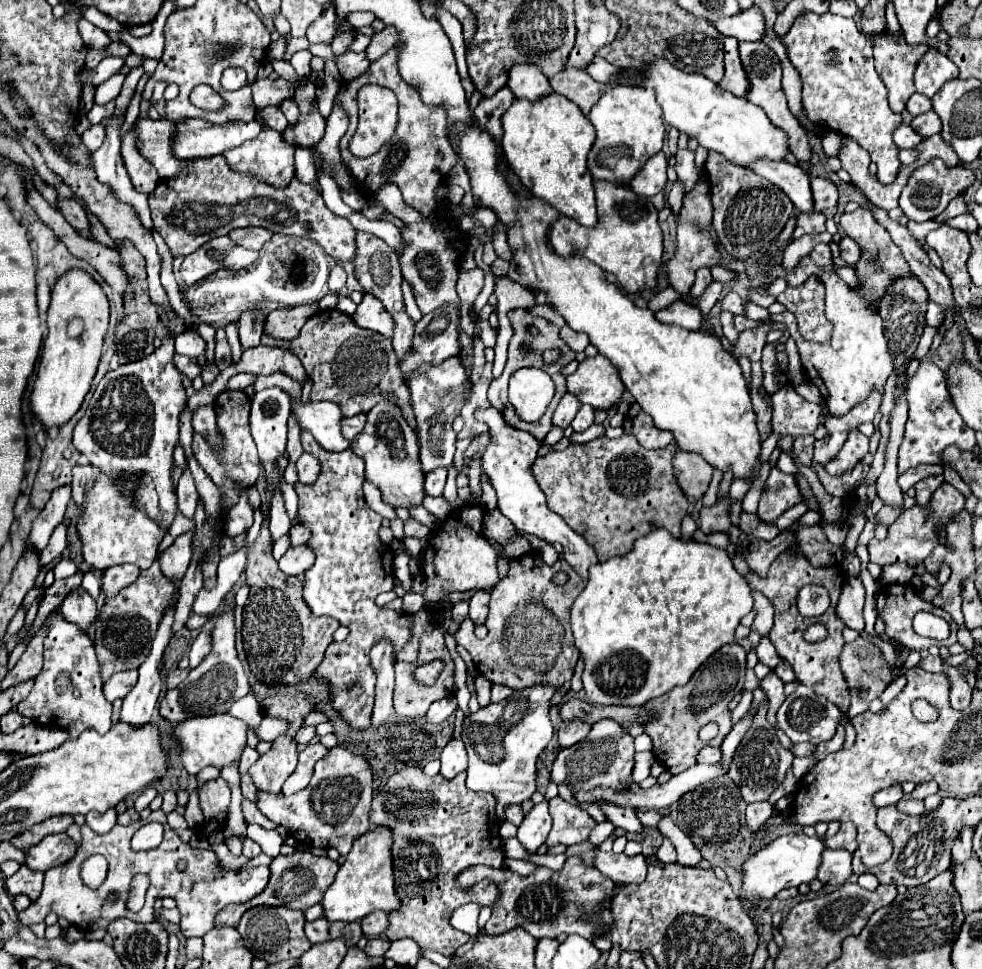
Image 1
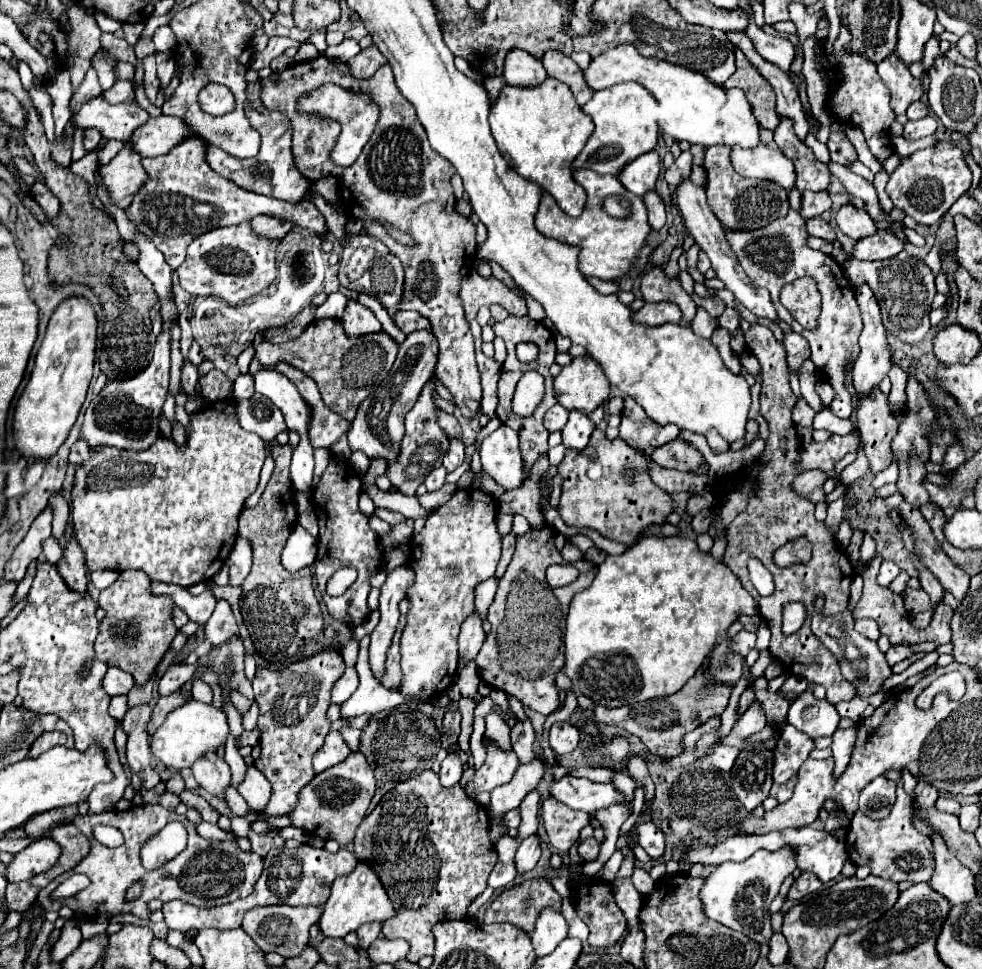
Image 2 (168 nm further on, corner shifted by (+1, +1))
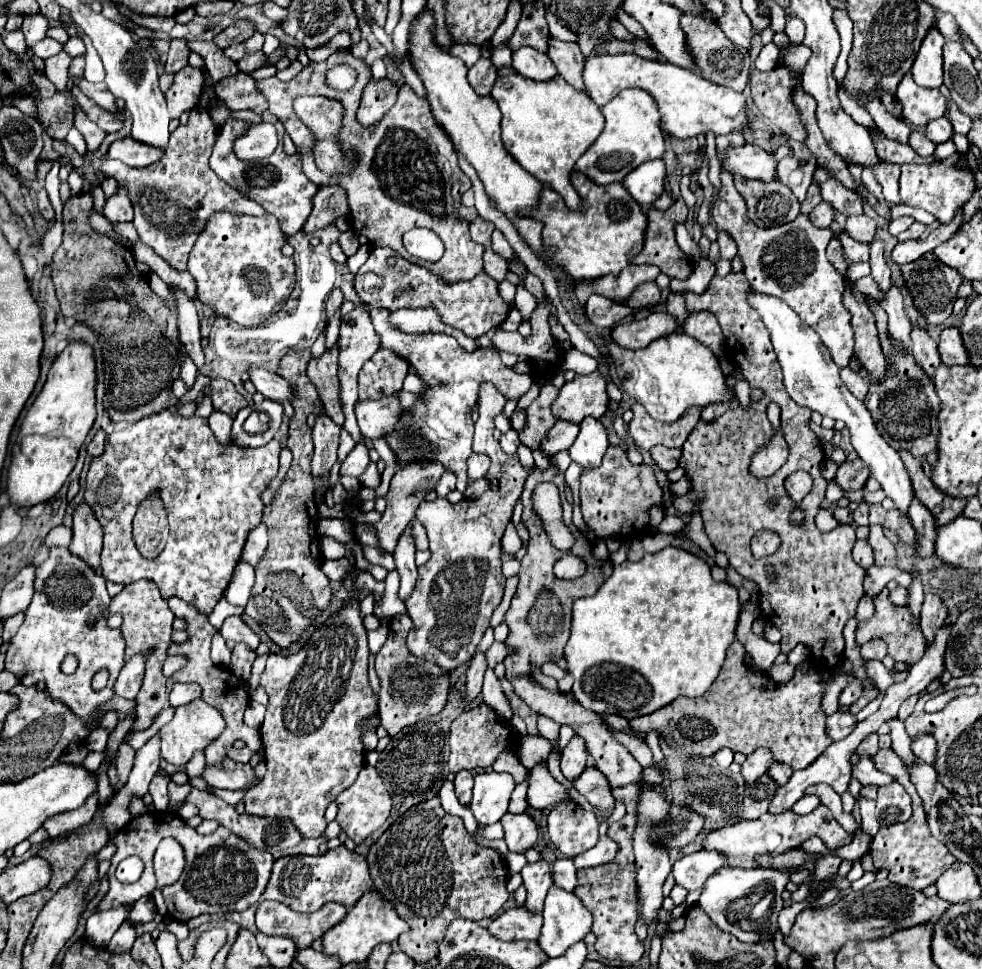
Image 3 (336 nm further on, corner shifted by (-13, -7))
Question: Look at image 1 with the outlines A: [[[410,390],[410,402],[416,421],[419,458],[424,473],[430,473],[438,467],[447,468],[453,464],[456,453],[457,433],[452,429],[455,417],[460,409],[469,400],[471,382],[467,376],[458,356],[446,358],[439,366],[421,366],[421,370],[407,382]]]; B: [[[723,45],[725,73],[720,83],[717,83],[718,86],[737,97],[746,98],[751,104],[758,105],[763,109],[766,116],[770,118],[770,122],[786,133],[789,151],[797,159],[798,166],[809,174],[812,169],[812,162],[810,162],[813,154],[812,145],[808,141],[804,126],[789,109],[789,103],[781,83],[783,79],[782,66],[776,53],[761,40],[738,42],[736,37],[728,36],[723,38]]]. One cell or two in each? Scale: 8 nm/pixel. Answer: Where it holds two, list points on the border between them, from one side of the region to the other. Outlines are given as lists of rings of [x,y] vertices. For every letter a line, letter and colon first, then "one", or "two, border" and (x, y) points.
A: one
B: two, border (739, 42), (738, 56), (750, 84), (746, 90), (746, 97)

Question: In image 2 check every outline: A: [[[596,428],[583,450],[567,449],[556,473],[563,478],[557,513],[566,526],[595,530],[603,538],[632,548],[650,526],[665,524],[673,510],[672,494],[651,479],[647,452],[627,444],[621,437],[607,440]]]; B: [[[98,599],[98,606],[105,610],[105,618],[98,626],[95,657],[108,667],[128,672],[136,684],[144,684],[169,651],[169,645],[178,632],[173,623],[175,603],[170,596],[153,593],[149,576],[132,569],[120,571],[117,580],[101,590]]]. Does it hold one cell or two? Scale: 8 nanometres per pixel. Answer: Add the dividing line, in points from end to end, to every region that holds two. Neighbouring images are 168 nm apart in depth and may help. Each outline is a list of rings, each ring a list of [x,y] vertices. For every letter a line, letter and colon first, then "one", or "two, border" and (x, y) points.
A: one
B: one

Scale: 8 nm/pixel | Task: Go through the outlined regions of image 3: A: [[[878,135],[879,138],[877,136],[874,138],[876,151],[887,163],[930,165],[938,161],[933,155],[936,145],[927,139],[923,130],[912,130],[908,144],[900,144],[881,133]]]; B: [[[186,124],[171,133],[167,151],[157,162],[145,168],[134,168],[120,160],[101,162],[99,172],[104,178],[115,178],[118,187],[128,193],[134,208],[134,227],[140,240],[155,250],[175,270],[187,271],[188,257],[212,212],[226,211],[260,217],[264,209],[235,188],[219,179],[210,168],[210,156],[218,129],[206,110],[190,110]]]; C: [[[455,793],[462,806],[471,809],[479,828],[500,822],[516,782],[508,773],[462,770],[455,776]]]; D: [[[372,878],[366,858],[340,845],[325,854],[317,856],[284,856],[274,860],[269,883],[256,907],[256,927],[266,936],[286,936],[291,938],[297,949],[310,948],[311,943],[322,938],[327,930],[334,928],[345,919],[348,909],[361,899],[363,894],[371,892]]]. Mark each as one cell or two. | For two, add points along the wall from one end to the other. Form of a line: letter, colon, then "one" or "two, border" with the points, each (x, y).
A: two, border (908, 144), (921, 156), (933, 156)
B: one
C: two, border (474, 773), (471, 799), (468, 807)
D: two, border (260, 901), (281, 901), (299, 912), (315, 911), (327, 901), (336, 901), (348, 908)

